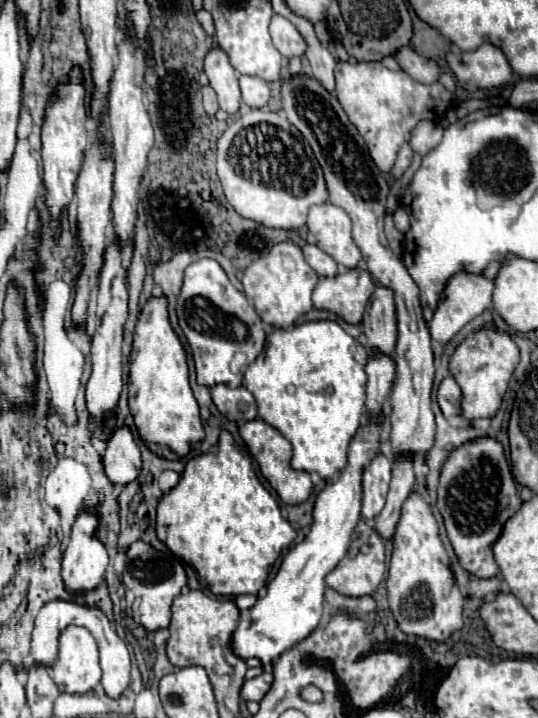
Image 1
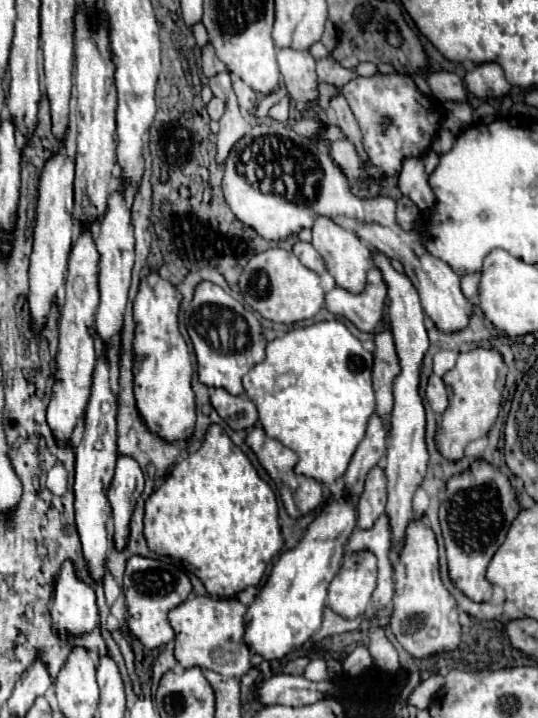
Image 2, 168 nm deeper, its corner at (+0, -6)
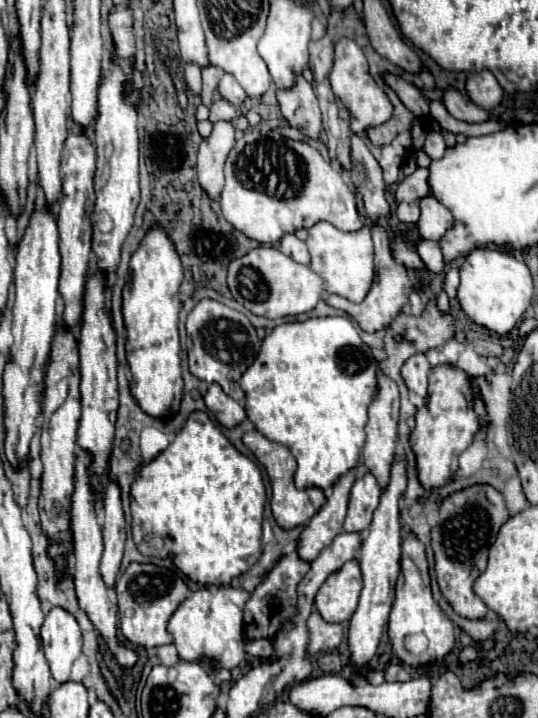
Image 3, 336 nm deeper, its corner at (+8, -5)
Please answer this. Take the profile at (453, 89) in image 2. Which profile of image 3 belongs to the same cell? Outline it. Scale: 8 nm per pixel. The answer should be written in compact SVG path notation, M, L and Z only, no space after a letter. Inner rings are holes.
M446 90L442 102L444 102L446 110L456 120L464 120L464 122L470 122L470 124L480 124L480 122L486 122L490 118L488 110L476 106L474 102L470 102L468 98L464 98L458 90Z

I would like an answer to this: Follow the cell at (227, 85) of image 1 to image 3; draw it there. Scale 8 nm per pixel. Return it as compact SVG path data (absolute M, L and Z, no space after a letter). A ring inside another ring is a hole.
M216 122L210 138L202 140L198 150L198 182L204 188L204 192L216 200L220 198L220 190L224 188L224 162L228 152L232 150L236 142L232 122Z

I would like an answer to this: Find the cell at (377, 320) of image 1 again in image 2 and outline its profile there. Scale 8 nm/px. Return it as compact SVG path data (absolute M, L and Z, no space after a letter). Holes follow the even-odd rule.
M386 329L374 333L374 367L372 367L372 381L374 381L374 395L376 395L376 411L388 425L388 415L392 411L392 381L400 373L396 349L392 343L392 333Z

